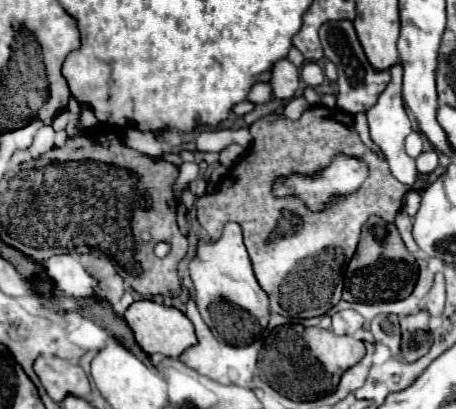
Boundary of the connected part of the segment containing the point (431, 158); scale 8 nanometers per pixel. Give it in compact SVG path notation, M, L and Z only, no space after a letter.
M433 150L423 152L423 154L417 158L417 170L419 170L421 174L431 174L431 172L437 168L437 164L439 164L439 156L437 156Z

